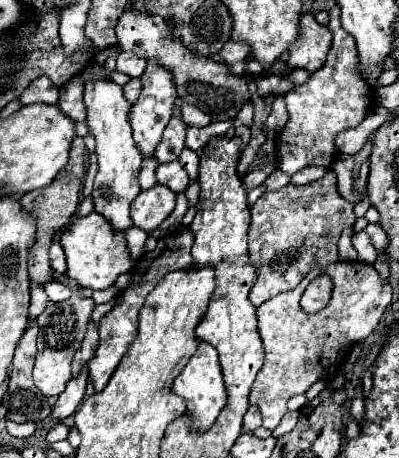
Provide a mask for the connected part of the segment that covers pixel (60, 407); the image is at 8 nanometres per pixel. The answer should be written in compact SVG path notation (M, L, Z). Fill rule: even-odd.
M83 369L77 377L73 377L67 383L67 389L59 395L57 403L53 405L53 411L51 411L53 421L59 423L77 411L77 407L81 405L81 401L85 397L85 385L87 385L87 371Z

